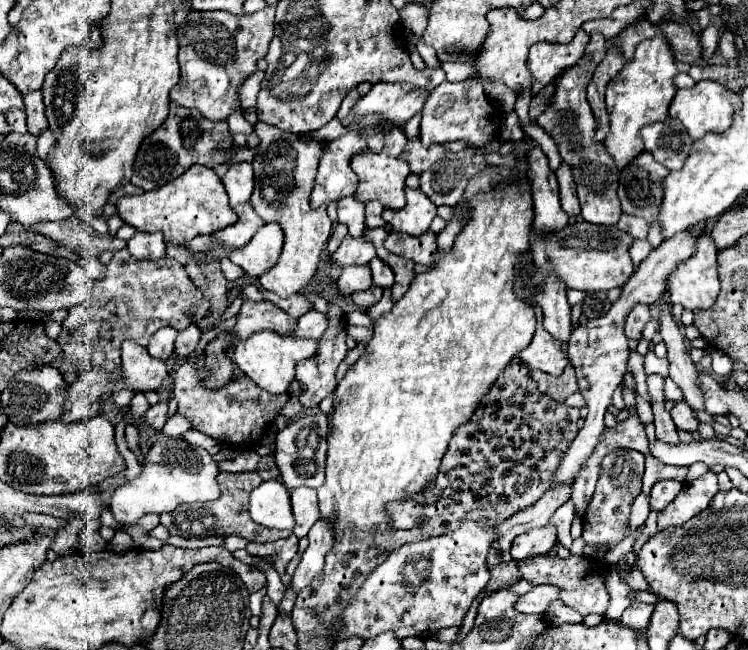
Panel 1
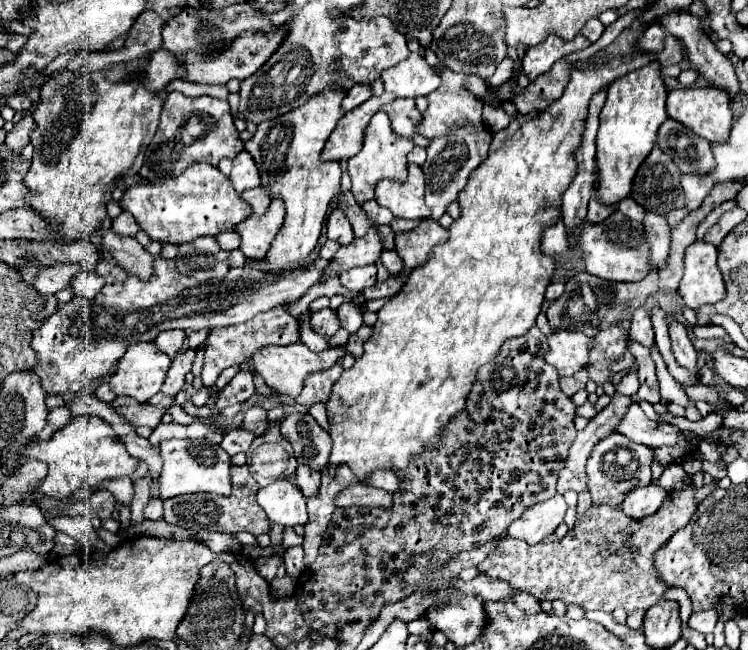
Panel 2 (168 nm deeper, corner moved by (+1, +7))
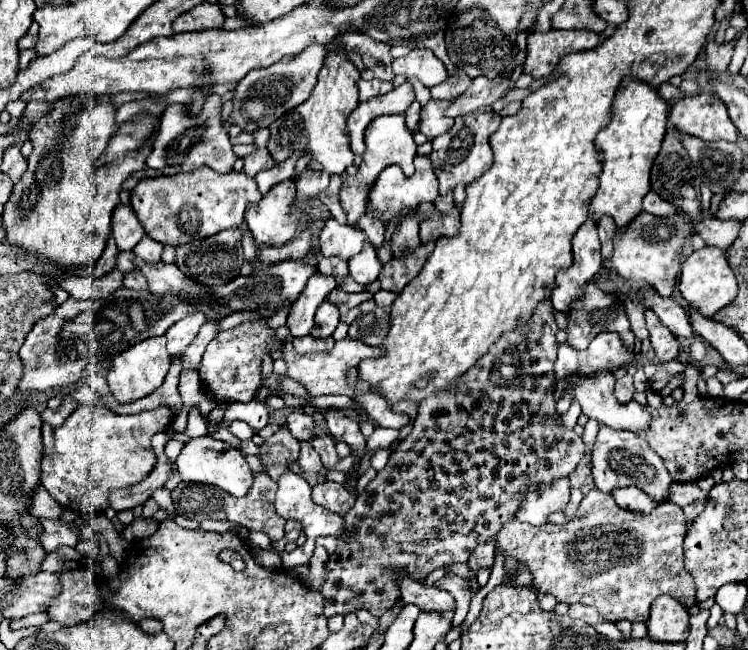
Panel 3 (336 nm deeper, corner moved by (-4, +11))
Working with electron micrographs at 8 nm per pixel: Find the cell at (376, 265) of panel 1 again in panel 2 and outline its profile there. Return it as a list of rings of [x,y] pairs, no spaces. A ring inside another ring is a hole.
[[[384,251],[380,259],[382,259],[384,267],[386,267],[392,275],[398,275],[398,273],[404,269],[404,263],[400,261],[400,255],[398,255],[396,251]]]

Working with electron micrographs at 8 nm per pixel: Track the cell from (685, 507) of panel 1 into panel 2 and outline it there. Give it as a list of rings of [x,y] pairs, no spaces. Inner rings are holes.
[[[694,487],[682,491],[670,491],[666,509],[658,509],[646,519],[630,519],[622,509],[608,505],[592,505],[576,525],[562,537],[548,535],[536,545],[528,545],[522,539],[502,537],[492,553],[476,567],[478,575],[506,581],[514,589],[524,589],[536,599],[562,599],[564,603],[576,603],[584,611],[608,611],[622,607],[628,615],[634,611],[646,611],[672,587],[660,579],[654,567],[654,553],[682,529],[696,511]]]

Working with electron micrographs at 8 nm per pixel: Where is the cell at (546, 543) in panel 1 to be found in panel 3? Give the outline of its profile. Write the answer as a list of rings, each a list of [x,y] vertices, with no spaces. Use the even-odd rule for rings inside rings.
[[[557,479],[549,487],[539,487],[537,491],[529,491],[525,503],[521,505],[517,519],[527,521],[531,525],[547,523],[551,513],[563,511],[569,503],[569,479]]]

